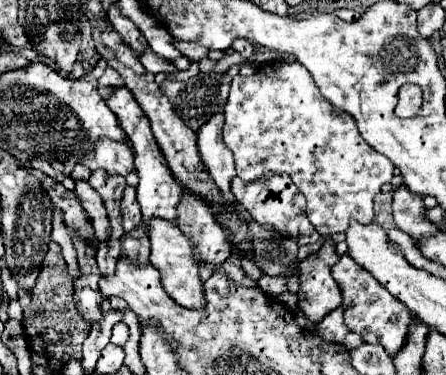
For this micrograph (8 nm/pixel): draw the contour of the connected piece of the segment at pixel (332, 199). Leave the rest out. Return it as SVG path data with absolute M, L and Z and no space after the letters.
M274 61L262 65L262 69L250 77L236 75L230 83L230 97L224 115L224 143L234 153L238 177L244 181L256 181L264 173L288 173L304 193L308 201L308 219L322 237L344 233L350 221L358 221L362 225L370 225L374 221L374 197L380 193L380 187L392 179L394 163L382 153L376 153L358 135L358 127L350 115L334 109L326 99L322 99L314 79L298 61Z

